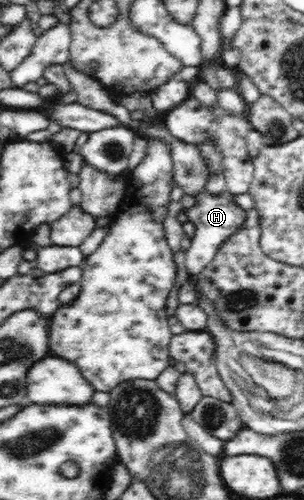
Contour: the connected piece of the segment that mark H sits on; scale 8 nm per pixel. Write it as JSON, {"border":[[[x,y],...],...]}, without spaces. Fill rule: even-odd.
{"border":[[[206,190],[194,194],[194,198],[197,205],[194,205],[191,209],[183,208],[182,211],[187,214],[188,221],[193,222],[196,230],[194,230],[194,236],[191,238],[189,250],[185,256],[186,272],[190,274],[200,274],[216,256],[218,249],[222,246],[222,243],[231,235],[237,232],[237,230],[244,224],[246,220],[247,211],[238,207],[234,201],[232,201],[233,194],[224,190],[220,194],[212,194]]]}

